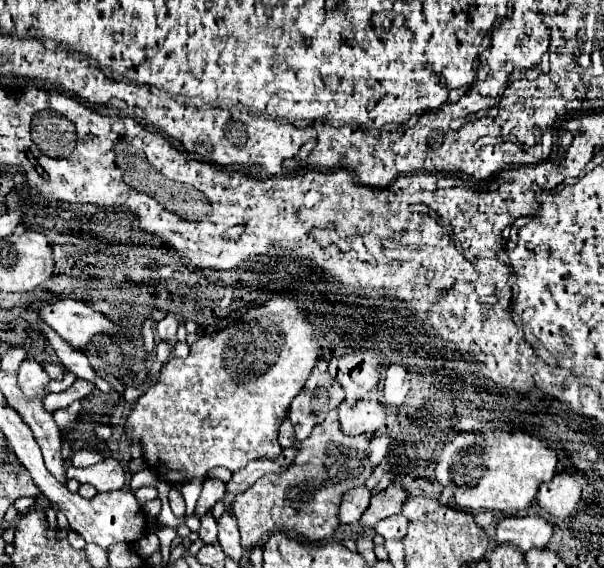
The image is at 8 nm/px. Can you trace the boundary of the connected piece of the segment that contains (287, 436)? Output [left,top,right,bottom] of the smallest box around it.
[278,419,294,449]

